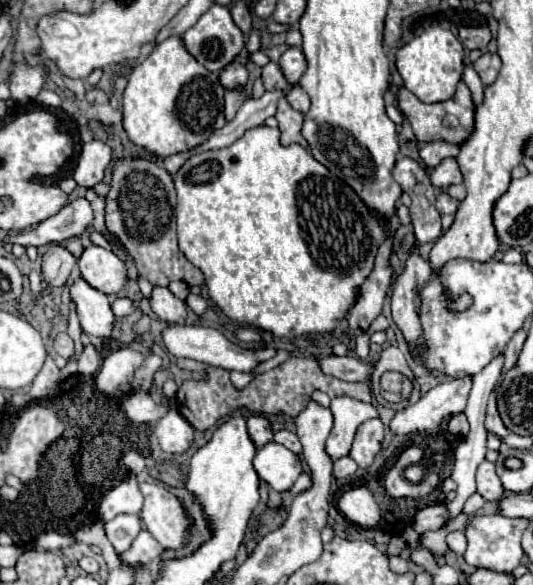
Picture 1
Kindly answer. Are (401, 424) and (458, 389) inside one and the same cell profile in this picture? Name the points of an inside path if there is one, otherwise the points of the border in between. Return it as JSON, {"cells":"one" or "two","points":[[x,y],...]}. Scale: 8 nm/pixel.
{"cells":"one","points":[[428,402]]}

